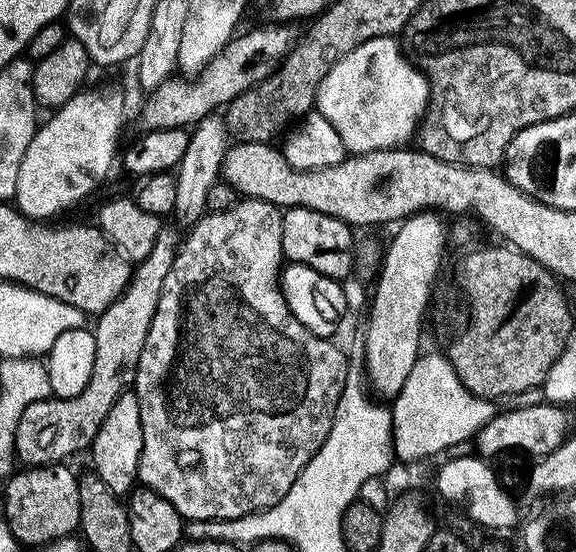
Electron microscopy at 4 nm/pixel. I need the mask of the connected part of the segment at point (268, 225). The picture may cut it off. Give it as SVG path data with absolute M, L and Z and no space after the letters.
M240 200L229 212L208 213L195 226L190 227L187 243L175 258L171 271L162 275L163 295L156 318L149 328L145 352L137 368L133 392L141 404L141 432L145 432L145 448L141 452L139 482L144 487L169 500L188 523L232 522L250 514L273 508L289 496L293 484L303 475L303 470L317 456L317 452L329 440L335 423L335 413L344 390L347 389L347 358L334 346L334 341L319 338L301 320L293 316L283 295L281 275L285 269L283 256L284 211L269 202Z

